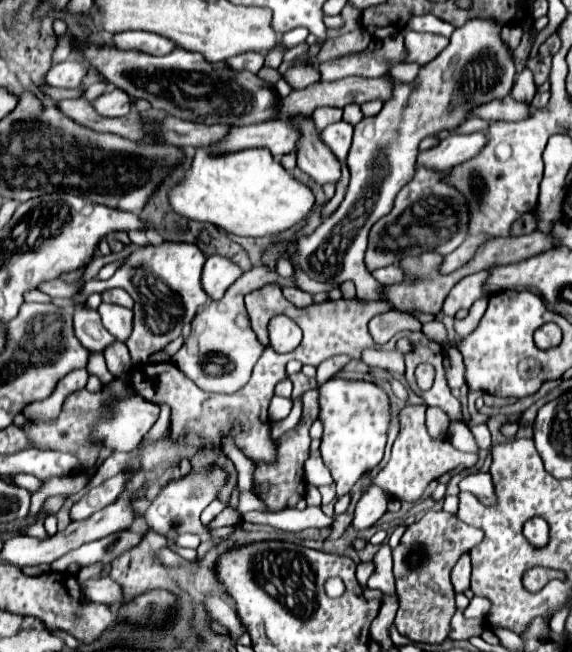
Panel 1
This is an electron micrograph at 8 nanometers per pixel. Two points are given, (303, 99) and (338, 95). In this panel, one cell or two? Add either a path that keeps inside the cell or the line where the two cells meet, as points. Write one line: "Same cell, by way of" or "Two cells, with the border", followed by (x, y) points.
Same cell, by way of (321, 100)

